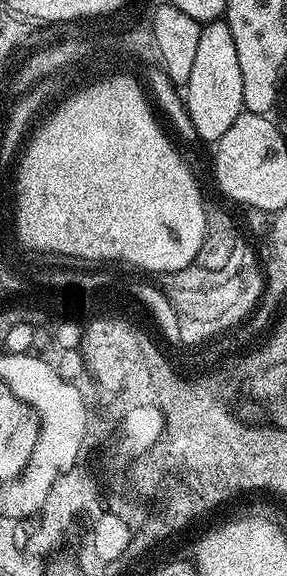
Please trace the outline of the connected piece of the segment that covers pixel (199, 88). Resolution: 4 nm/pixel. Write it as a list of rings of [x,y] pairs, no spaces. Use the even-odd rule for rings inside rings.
[[[226,19],[209,20],[203,24],[193,70],[185,86],[185,99],[189,118],[193,118],[193,130],[197,130],[199,140],[219,141],[237,122],[244,112],[241,94],[241,66],[237,62],[237,46],[233,43],[233,30],[229,30]]]

